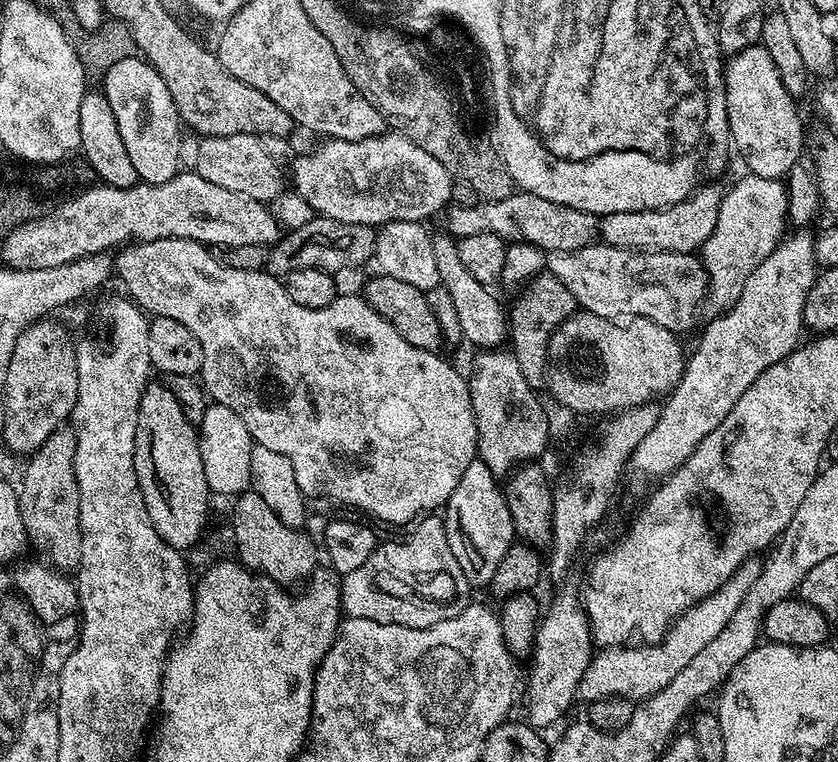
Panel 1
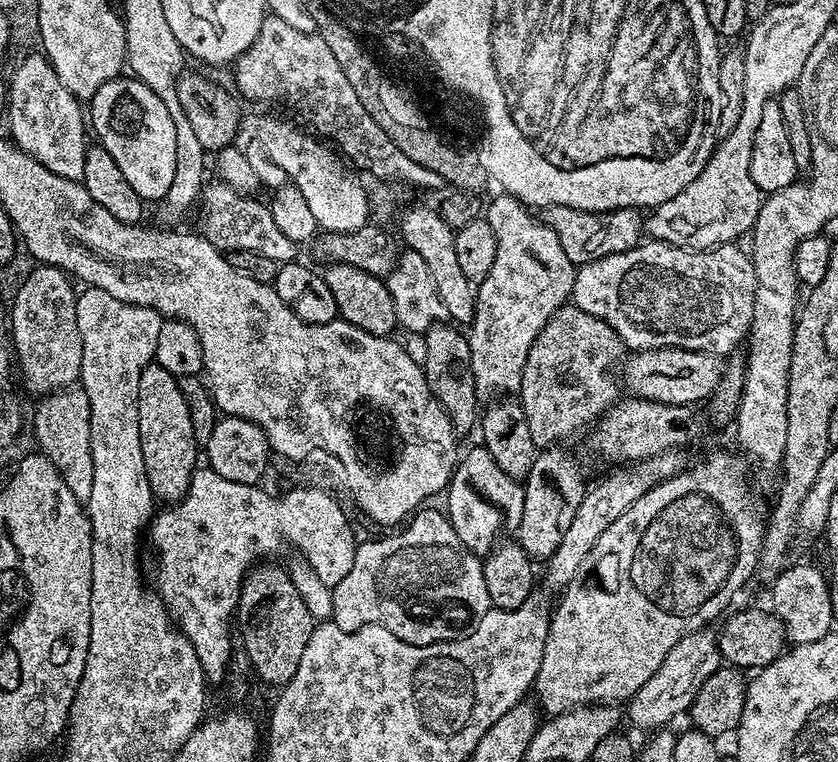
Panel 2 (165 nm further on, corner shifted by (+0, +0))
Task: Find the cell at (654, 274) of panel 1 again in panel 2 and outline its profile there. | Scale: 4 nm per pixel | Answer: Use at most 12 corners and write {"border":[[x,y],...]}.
{"border":[[649,239],[576,269],[629,349],[728,358],[756,275],[735,243]]}

